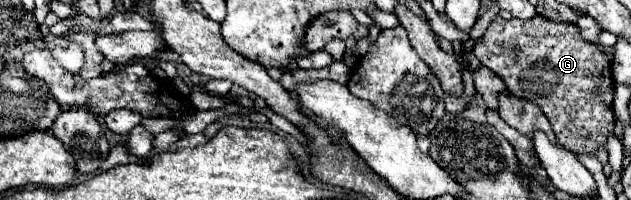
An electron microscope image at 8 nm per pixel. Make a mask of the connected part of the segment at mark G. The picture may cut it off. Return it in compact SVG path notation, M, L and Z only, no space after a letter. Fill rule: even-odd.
M496 16L486 34L474 46L474 56L504 80L512 96L536 104L546 114L560 146L574 154L590 156L596 156L598 148L606 146L608 136L614 130L614 80L610 74L612 58L604 52L602 46L582 40L578 26L558 24L544 16L534 16L532 20L502 20Z

